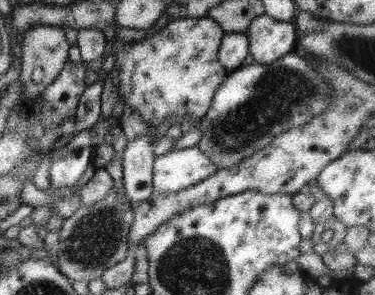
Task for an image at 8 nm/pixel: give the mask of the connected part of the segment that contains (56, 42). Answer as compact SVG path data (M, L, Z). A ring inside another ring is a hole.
M35 26L29 28L19 39L22 45L21 72L19 74L22 85L23 100L38 98L40 93L61 73L65 63L69 61L68 51L71 45L65 32L59 26Z

